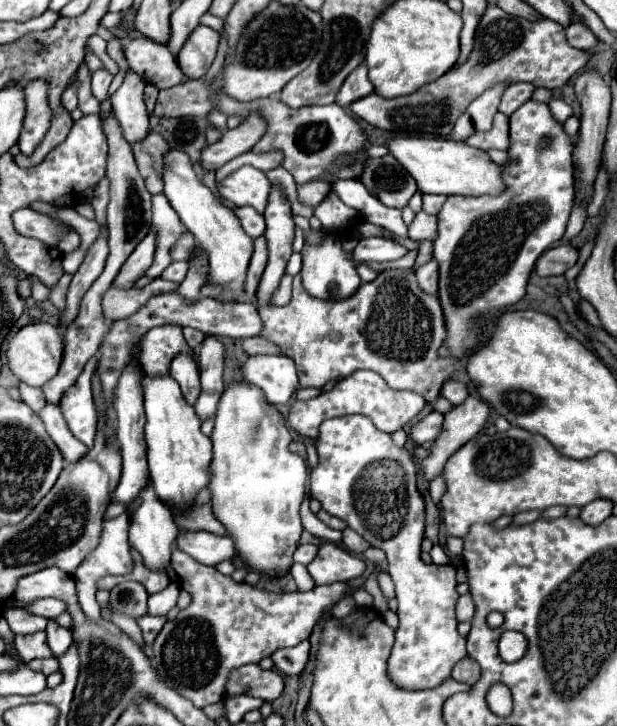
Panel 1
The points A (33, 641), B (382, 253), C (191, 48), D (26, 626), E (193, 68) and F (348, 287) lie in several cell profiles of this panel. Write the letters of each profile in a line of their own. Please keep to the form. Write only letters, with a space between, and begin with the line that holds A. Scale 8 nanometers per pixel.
A
B
C E
D
F

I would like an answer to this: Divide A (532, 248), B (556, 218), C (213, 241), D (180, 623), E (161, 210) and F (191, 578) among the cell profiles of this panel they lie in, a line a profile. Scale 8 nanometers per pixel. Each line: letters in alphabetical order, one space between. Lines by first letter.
A B
C
D F
E

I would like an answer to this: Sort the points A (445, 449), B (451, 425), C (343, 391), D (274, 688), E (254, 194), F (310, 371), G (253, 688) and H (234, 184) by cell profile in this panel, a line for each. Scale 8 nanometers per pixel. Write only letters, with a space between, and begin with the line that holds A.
A B
C
D G
E H
F

